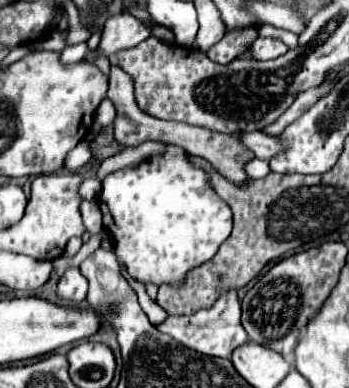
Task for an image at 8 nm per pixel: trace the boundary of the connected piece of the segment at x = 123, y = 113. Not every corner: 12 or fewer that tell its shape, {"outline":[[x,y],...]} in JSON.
{"outline":[[110,65],[114,139],[172,143],[230,183],[250,181],[254,153],[238,133],[158,121],[134,101],[132,77]]}

